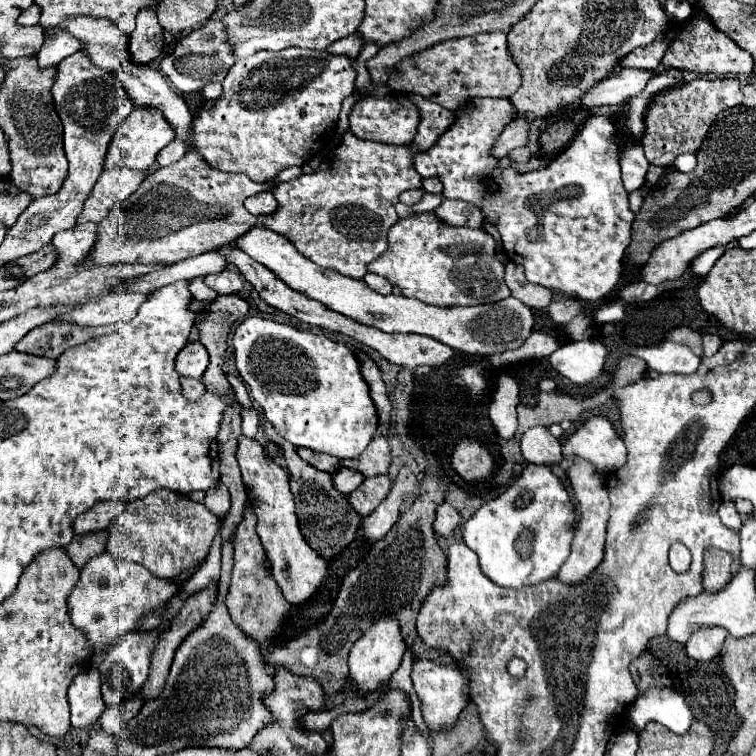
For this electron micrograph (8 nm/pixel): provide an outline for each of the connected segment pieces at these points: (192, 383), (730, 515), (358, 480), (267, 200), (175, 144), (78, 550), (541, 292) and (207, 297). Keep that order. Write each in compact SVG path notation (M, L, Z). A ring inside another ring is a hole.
M180 378L180 382L182 382L182 392L184 392L186 400L190 400L190 402L198 402L200 396L204 396L204 392L206 392L206 388L204 388L204 384L200 380Z
M724 500L724 502L720 504L720 508L718 508L718 514L720 514L724 526L728 526L728 528L734 530L734 532L740 530L740 526L742 526L742 516L736 512L732 500Z
M342 468L338 474L334 474L334 486L342 494L354 492L358 488L358 484L362 484L362 480L364 480L364 476L360 472L350 470L350 468Z
M266 190L266 192L260 192L260 194L254 194L254 196L246 198L244 206L254 216L266 216L266 214L276 212L278 202L274 200L274 194L270 190Z
M172 140L168 146L164 146L158 156L156 156L156 166L164 168L164 166L170 166L174 162L178 162L184 154L186 154L186 144L182 144L180 140Z
M108 530L78 534L66 546L66 552L68 552L70 560L76 564L76 568L82 568L92 556L106 550L106 540L108 540Z
M508 262L506 264L506 284L514 298L522 300L526 306L532 308L532 312L548 314L548 306L552 304L552 292L548 288L542 288L538 284L532 284L524 278L524 268Z
M194 278L194 280L190 280L190 292L192 292L194 298L200 300L204 306L206 306L206 304L212 304L212 302L216 300L216 296L218 296L212 288L208 288L208 286L204 284L202 278Z

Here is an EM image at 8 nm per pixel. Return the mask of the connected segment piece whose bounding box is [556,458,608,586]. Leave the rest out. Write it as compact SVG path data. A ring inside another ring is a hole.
M572 458L572 460L574 460L574 464L568 470L568 478L574 488L574 496L576 496L578 510L580 510L580 520L578 520L576 534L572 540L572 554L564 562L564 566L560 568L560 572L556 576L556 580L560 580L566 586L578 586L578 584L586 582L590 578L590 574L598 568L598 564L602 564L606 524L608 524L608 488L604 484L604 480L598 480L594 476L596 468L590 462L578 460L578 458Z

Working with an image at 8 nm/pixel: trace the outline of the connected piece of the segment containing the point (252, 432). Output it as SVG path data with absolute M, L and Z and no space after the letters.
M242 406L242 412L240 412L240 416L242 416L242 434L244 436L248 436L248 438L254 438L256 434L258 434L258 412L250 406Z

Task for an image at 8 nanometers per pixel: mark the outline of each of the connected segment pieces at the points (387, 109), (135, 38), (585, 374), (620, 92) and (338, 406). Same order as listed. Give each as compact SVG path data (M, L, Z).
M400 92L398 98L392 94L388 98L364 98L354 104L350 112L350 130L354 136L384 144L410 144L416 136L420 114L416 106Z
M156 4L154 8L144 8L136 18L136 28L130 34L130 54L136 64L150 64L162 54L164 34L158 24Z
M598 340L568 342L550 356L550 364L570 382L588 384L602 374L606 354L606 346Z
M622 68L610 78L600 80L588 92L584 92L580 104L584 108L598 108L598 106L620 108L620 104L626 104L626 100L638 96L646 88L650 76L658 76L658 70L650 72L642 68Z
M248 316L236 328L232 344L236 368L242 380L250 386L250 396L262 406L266 420L282 438L294 446L304 446L338 458L358 458L366 450L378 428L378 414L370 398L370 388L360 374L360 360L346 344L258 316Z

